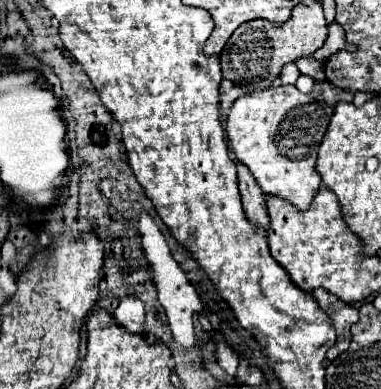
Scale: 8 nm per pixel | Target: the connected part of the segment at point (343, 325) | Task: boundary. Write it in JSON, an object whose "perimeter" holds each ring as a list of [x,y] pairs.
{"perimeter":[[[315,289],[313,291],[313,297],[319,303],[319,307],[329,315],[329,319],[331,319],[335,331],[337,331],[337,343],[327,351],[327,359],[333,361],[343,351],[349,349],[349,343],[351,343],[351,331],[349,329],[351,329],[353,323],[357,323],[359,311],[353,309],[351,305],[339,301],[331,293],[327,293],[325,289]]]}

